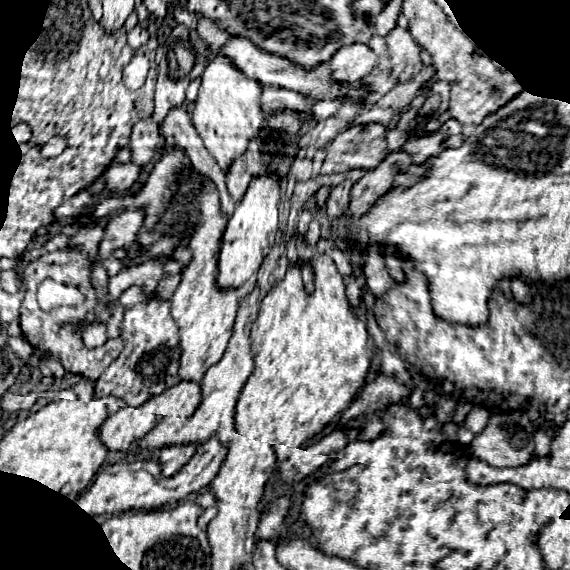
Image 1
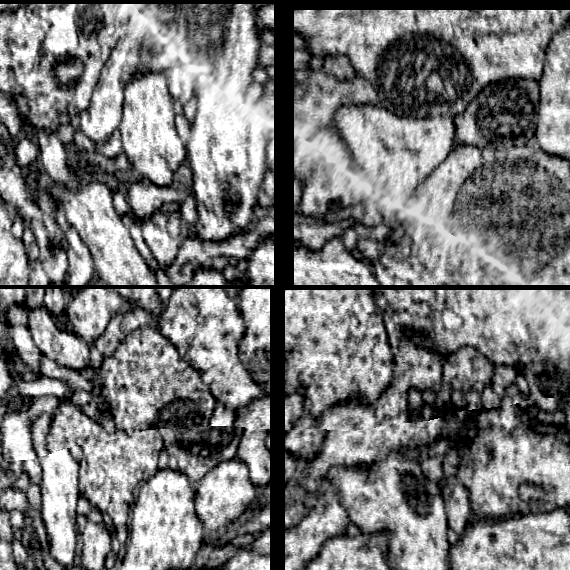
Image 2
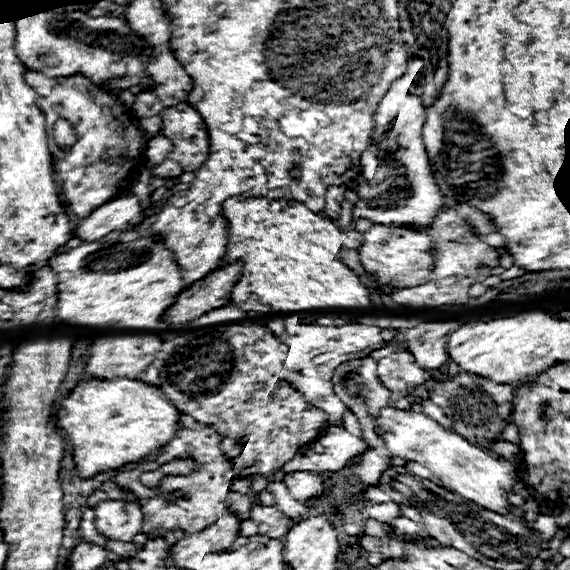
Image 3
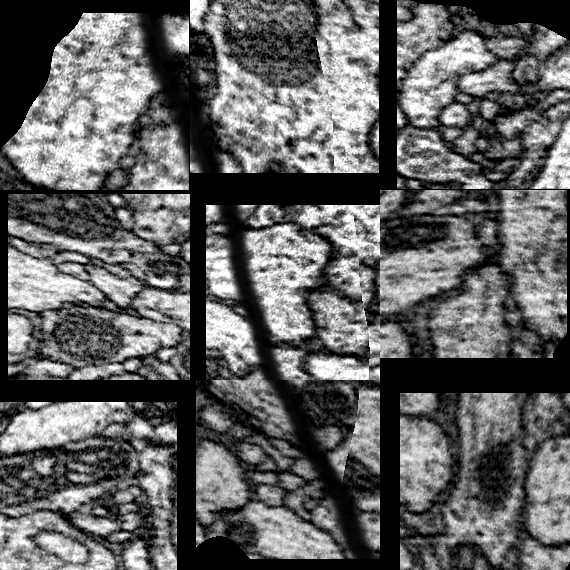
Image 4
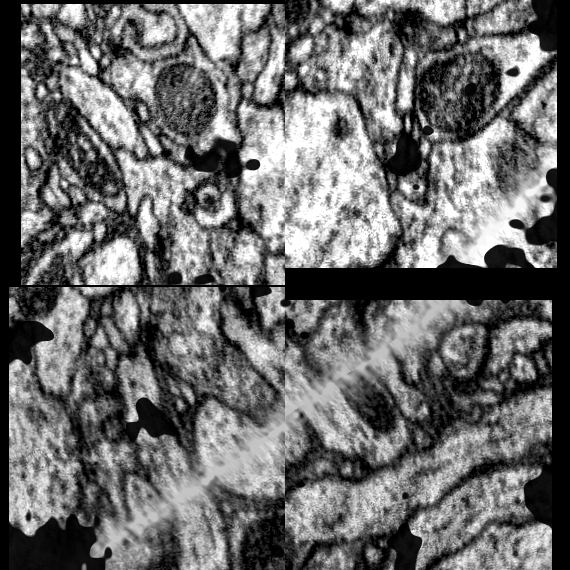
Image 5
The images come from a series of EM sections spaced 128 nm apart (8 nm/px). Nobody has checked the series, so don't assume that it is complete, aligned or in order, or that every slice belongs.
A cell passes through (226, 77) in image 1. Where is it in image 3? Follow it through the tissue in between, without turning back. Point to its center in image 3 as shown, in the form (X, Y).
(510, 347)

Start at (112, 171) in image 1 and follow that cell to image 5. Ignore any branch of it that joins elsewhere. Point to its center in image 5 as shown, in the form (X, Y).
(268, 186)

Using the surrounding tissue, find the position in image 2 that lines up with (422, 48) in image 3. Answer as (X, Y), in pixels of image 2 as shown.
(485, 117)

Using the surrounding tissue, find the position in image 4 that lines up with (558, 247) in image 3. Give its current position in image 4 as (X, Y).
(58, 151)

